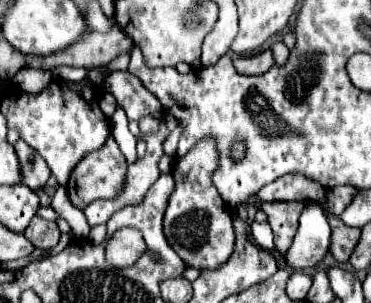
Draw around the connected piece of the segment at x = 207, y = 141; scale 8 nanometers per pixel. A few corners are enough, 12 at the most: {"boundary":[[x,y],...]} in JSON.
{"boundary":[[215,138],[173,158],[163,232],[187,266],[221,266],[235,232]]}

